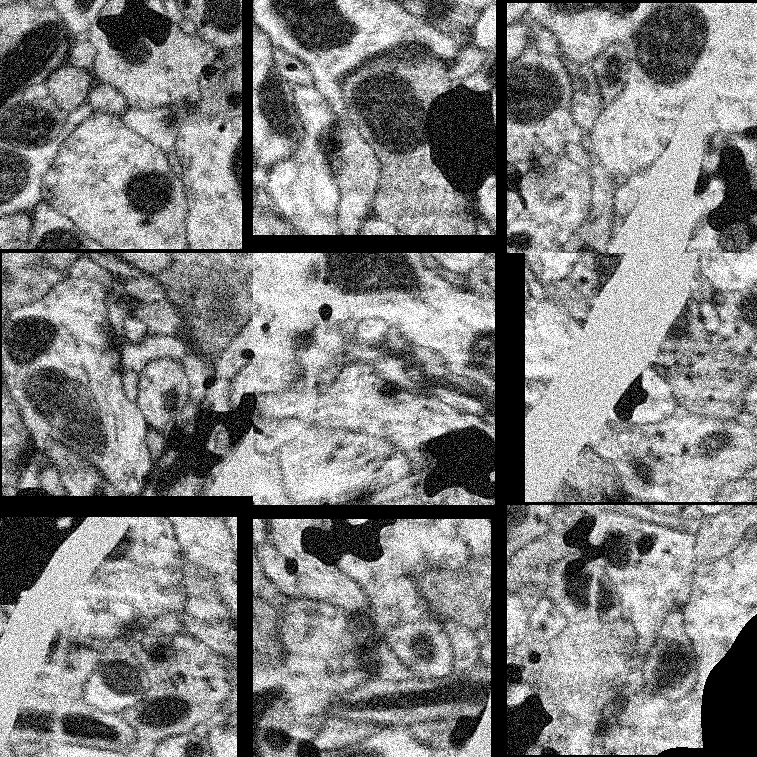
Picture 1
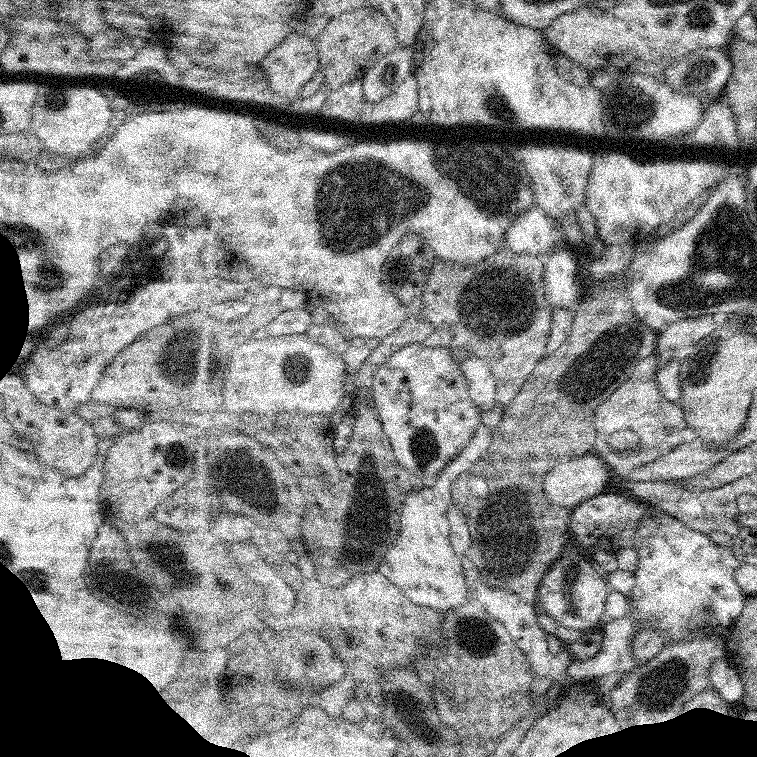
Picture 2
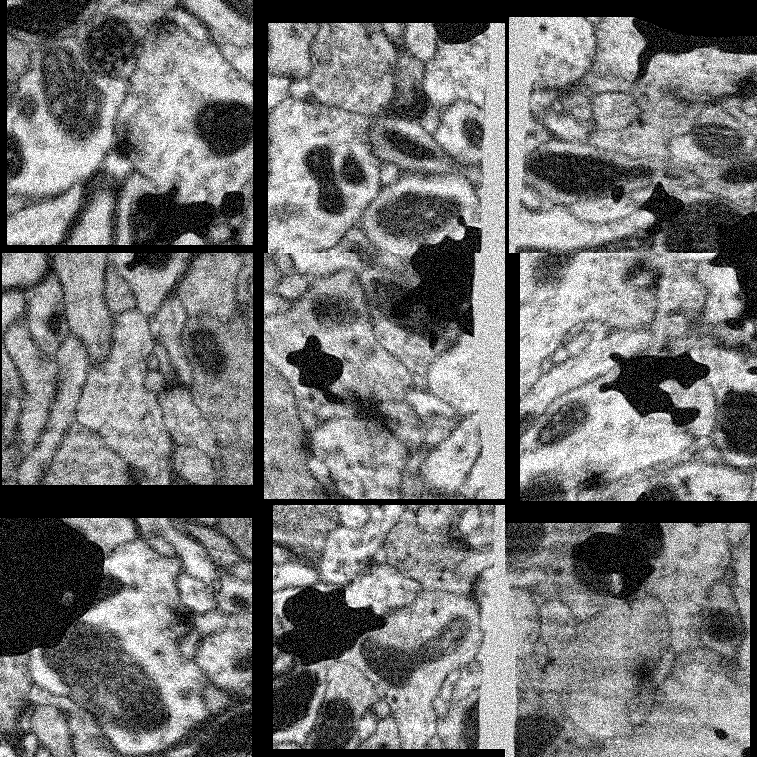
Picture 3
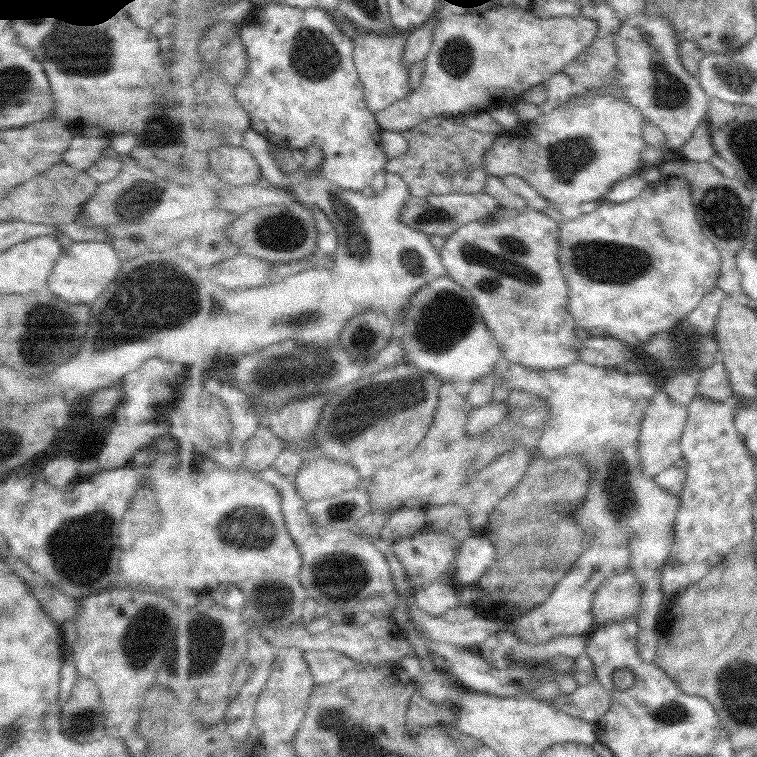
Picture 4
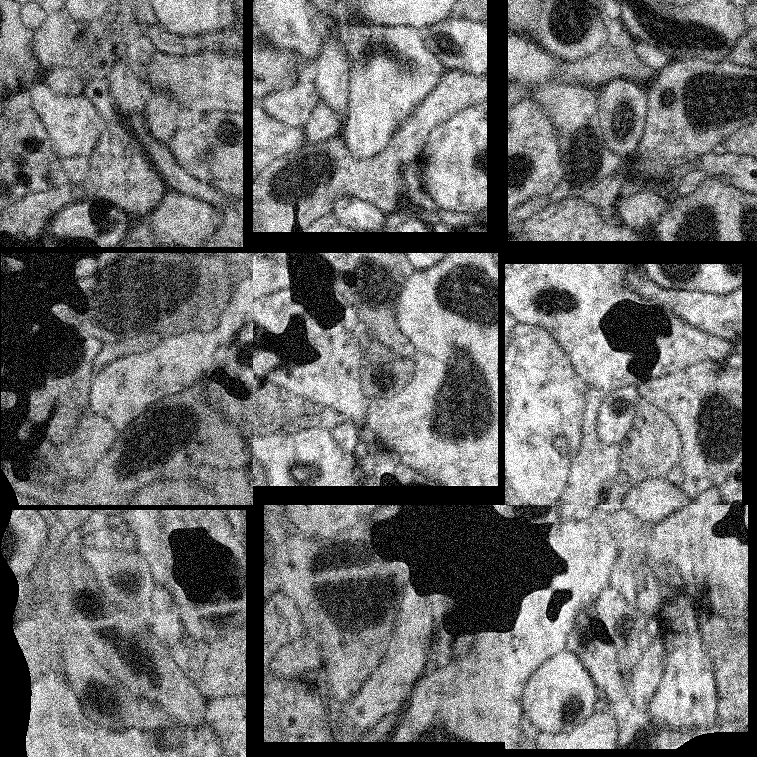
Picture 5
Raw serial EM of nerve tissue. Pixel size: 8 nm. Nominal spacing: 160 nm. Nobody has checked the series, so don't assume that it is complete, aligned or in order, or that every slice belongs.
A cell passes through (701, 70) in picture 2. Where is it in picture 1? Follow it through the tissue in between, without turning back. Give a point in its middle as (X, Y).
(105, 99)

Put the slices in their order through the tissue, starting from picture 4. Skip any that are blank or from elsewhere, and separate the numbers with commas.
4, 3, 1, 2, 5

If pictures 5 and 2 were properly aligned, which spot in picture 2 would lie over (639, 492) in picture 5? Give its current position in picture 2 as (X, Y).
(315, 69)

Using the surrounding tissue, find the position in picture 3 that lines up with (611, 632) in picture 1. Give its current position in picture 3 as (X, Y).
(644, 611)

